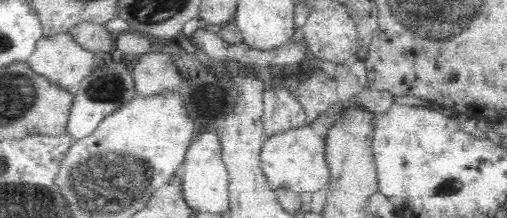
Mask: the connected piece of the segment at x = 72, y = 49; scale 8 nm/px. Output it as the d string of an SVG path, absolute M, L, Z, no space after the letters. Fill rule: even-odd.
M69 31L44 34L26 60L36 73L64 88L76 89L79 83L92 73L92 67L96 66L97 56L96 53L80 46Z

